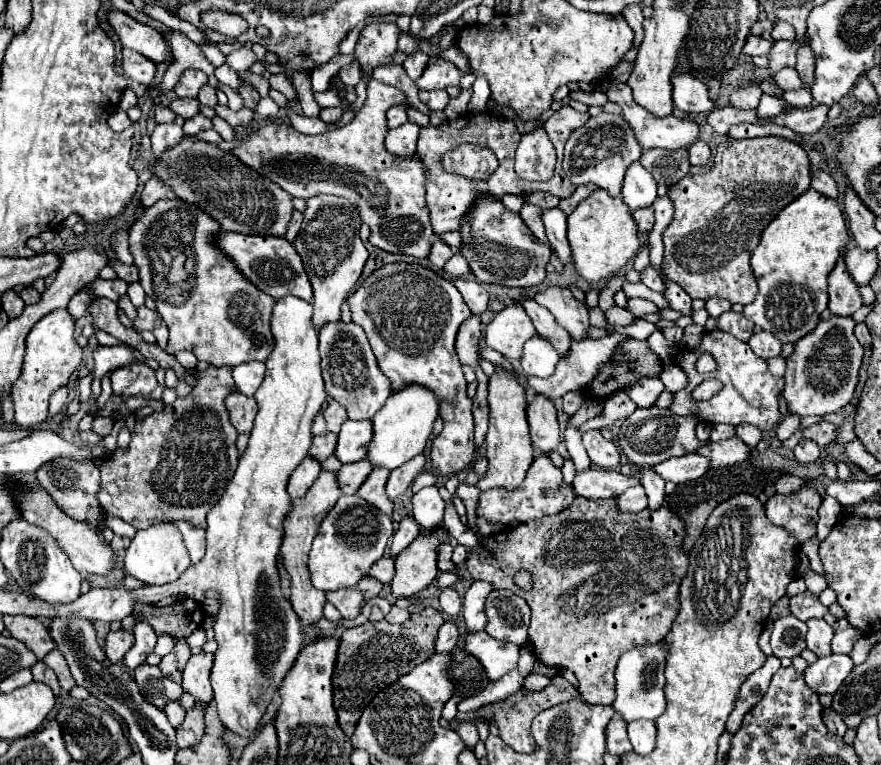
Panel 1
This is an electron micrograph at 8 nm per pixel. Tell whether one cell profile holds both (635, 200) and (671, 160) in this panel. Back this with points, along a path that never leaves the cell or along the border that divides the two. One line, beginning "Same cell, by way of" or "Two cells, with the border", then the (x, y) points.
Two cells, with the border (639, 161), (642, 164), (642, 167), (644, 167), (644, 169), (647, 169), (654, 176), (654, 179), (657, 181), (657, 184)

